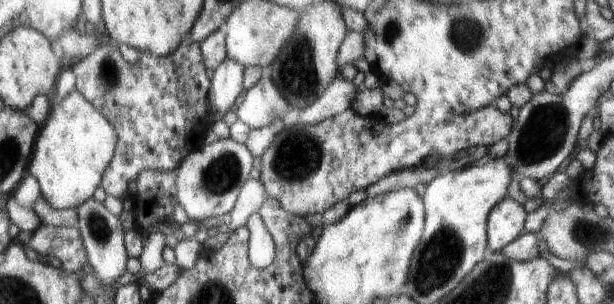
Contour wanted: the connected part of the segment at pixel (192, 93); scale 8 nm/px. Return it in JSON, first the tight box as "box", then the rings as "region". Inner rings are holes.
{"box":[71,37,211,200],"region":[[[189,37],[185,38],[181,40],[177,50],[164,57],[139,51],[135,64],[129,64],[123,59],[115,42],[109,42],[105,46],[96,44],[93,51],[82,57],[71,70],[76,77],[76,90],[105,116],[116,133],[115,153],[100,185],[109,197],[124,200],[129,183],[144,171],[169,173],[177,168],[185,156],[204,145],[203,138],[211,121],[207,100],[210,73],[204,68],[200,43],[193,42]]]}

